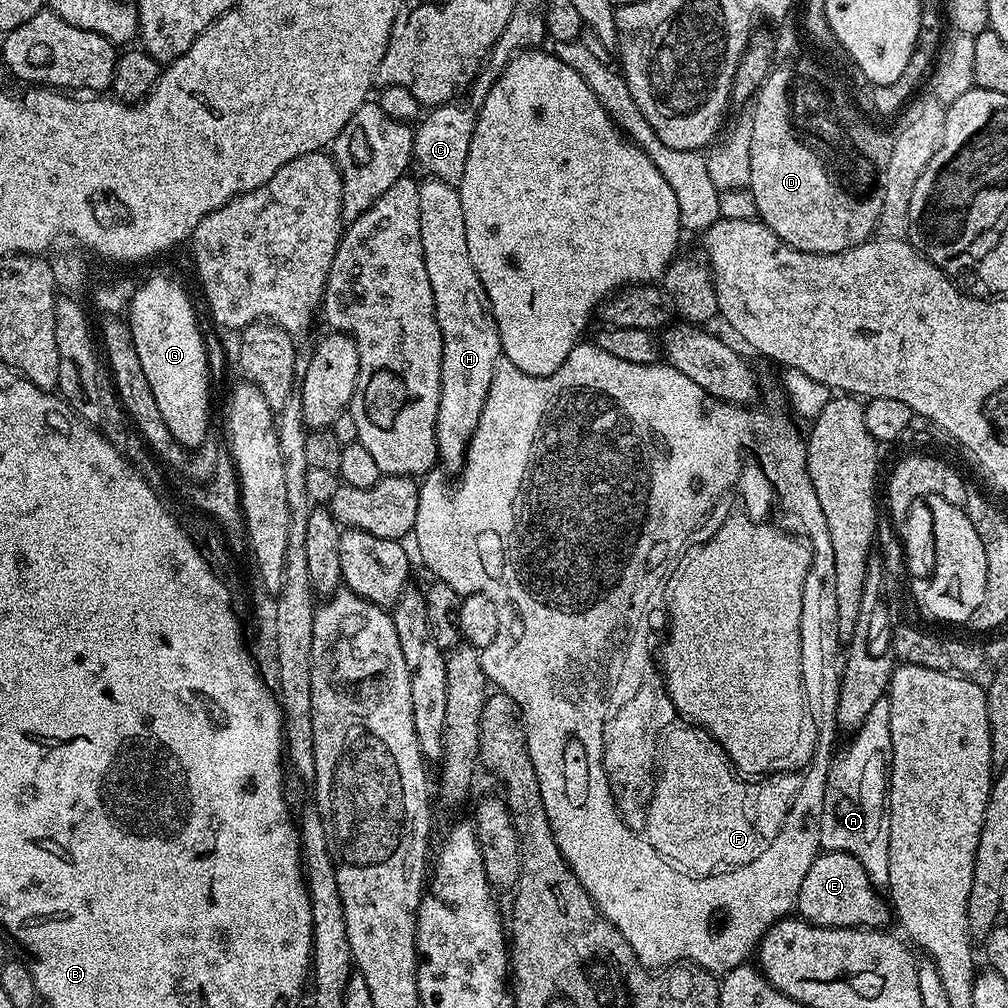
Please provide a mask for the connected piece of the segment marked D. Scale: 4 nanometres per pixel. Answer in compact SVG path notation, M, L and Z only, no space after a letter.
M780 66L773 67L764 85L756 91L750 108L753 136L747 187L753 194L756 216L794 249L820 255L844 252L871 239L879 229L882 198L856 204L824 181L820 164L788 133L788 116L784 116L784 88L788 79L789 69L787 72Z

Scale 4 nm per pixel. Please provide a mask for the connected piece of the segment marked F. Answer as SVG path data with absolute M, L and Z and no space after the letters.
M673 722L668 726L672 732L668 732L668 736L659 736L658 739L658 759L654 764L652 801L648 803L648 821L642 829L648 844L669 864L675 864L681 872L687 872L688 875L695 877L715 876L717 872L731 872L733 868L741 868L754 862L754 858L758 858L758 854L762 854L762 850L766 850L766 846L770 846L770 842L774 842L774 838L780 833L780 828L788 817L790 806L796 801L801 777L795 771L785 771L783 774L772 774L767 778L741 778L734 771L733 764L722 750L722 746L705 728L697 728L695 724L687 722Z

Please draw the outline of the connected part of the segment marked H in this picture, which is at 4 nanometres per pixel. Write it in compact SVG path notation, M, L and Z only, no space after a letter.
M431 178L421 179L419 186L418 218L422 230L422 254L426 262L426 278L430 278L430 290L434 290L436 321L442 330L442 386L436 419L436 454L439 467L445 473L456 474L463 469L464 459L468 457L468 444L478 426L478 418L482 418L482 406L486 406L490 382L502 353L498 326L488 304L488 295L474 270L474 262L470 262L470 250L466 250L466 218L462 218L459 191L451 184Z

